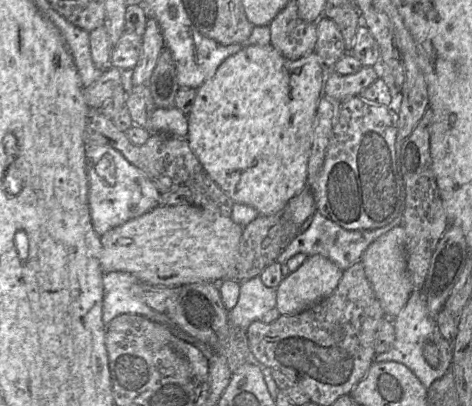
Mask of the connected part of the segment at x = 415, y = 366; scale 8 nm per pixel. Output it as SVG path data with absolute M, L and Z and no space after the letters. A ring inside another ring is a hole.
M413 291L407 304L395 317L394 323L395 341L392 348L384 353L377 354L375 362L394 361L409 368L420 380L426 389L432 383L443 377L450 369L453 360L453 347L437 331L436 319L432 317L427 309L424 294L422 291ZM427 341L434 341L440 353L440 364L438 367L431 367L424 358L423 347Z

